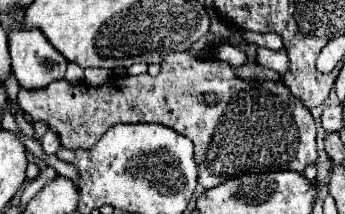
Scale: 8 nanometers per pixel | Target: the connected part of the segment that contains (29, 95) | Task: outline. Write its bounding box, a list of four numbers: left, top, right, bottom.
[19,53,317,189]

